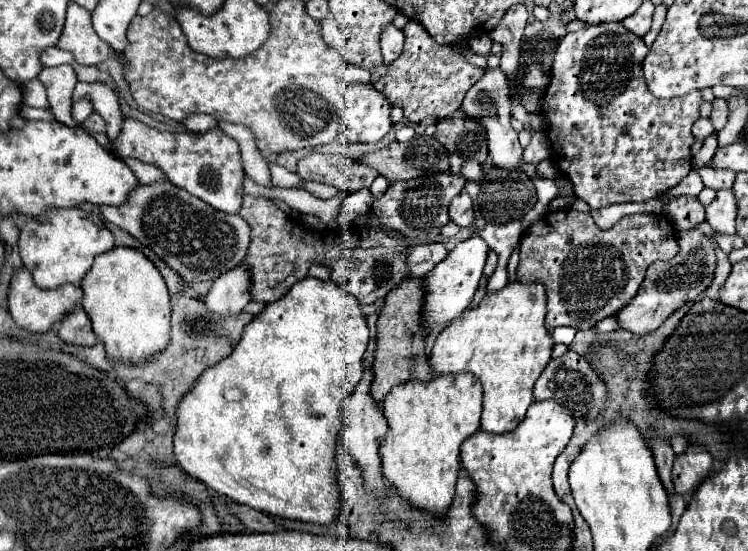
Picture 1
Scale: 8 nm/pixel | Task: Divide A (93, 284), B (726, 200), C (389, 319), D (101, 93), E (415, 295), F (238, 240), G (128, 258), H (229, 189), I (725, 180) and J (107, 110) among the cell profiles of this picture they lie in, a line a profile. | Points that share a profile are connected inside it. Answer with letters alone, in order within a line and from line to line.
A G
B
C E
D J
F
H
I

